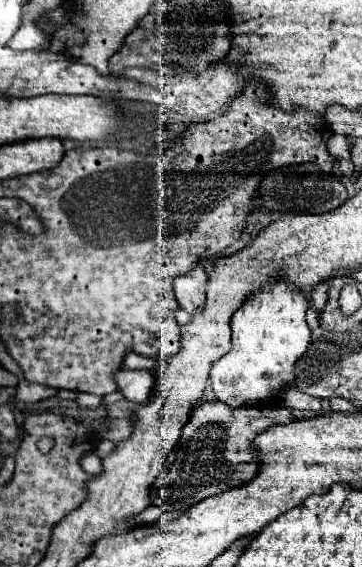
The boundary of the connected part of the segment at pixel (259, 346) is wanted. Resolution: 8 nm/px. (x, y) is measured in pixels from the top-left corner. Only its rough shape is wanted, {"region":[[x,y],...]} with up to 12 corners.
{"region":[[283,279],[231,317],[211,367],[229,407],[271,399],[307,351],[309,301]]}

